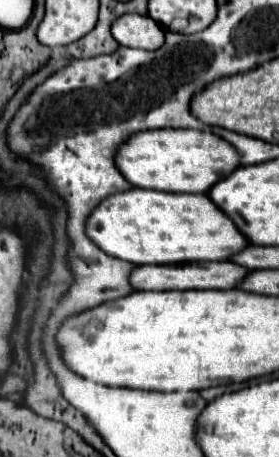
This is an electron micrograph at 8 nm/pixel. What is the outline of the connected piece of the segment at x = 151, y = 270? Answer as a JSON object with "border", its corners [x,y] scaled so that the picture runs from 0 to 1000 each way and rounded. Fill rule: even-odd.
{"border":[[[835,571],[656,575],[656,580],[505,580],[470,597],[470,624],[498,637],[613,637],[613,632],[842,632],[892,593]]]}

